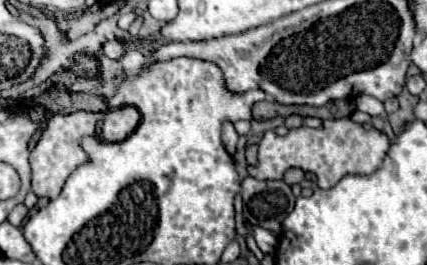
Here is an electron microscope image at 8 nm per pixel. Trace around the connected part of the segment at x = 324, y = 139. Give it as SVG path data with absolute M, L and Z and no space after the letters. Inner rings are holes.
M351 118L321 120L319 128L293 128L287 136L277 136L275 132L265 132L259 142L259 156L255 166L247 166L249 176L257 180L281 180L289 168L301 168L303 172L313 172L319 178L319 188L333 188L345 174L371 174L373 160L375 168L381 164L389 148L387 134L381 130L367 130Z

